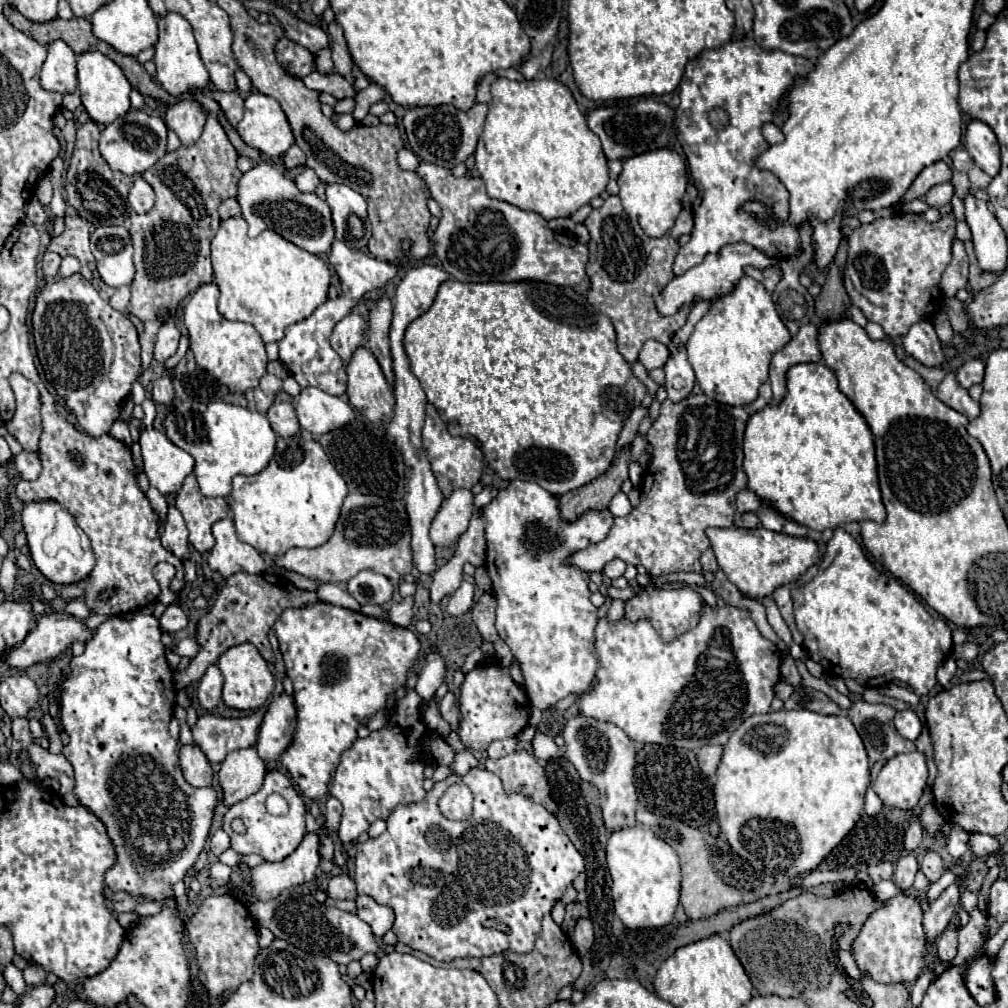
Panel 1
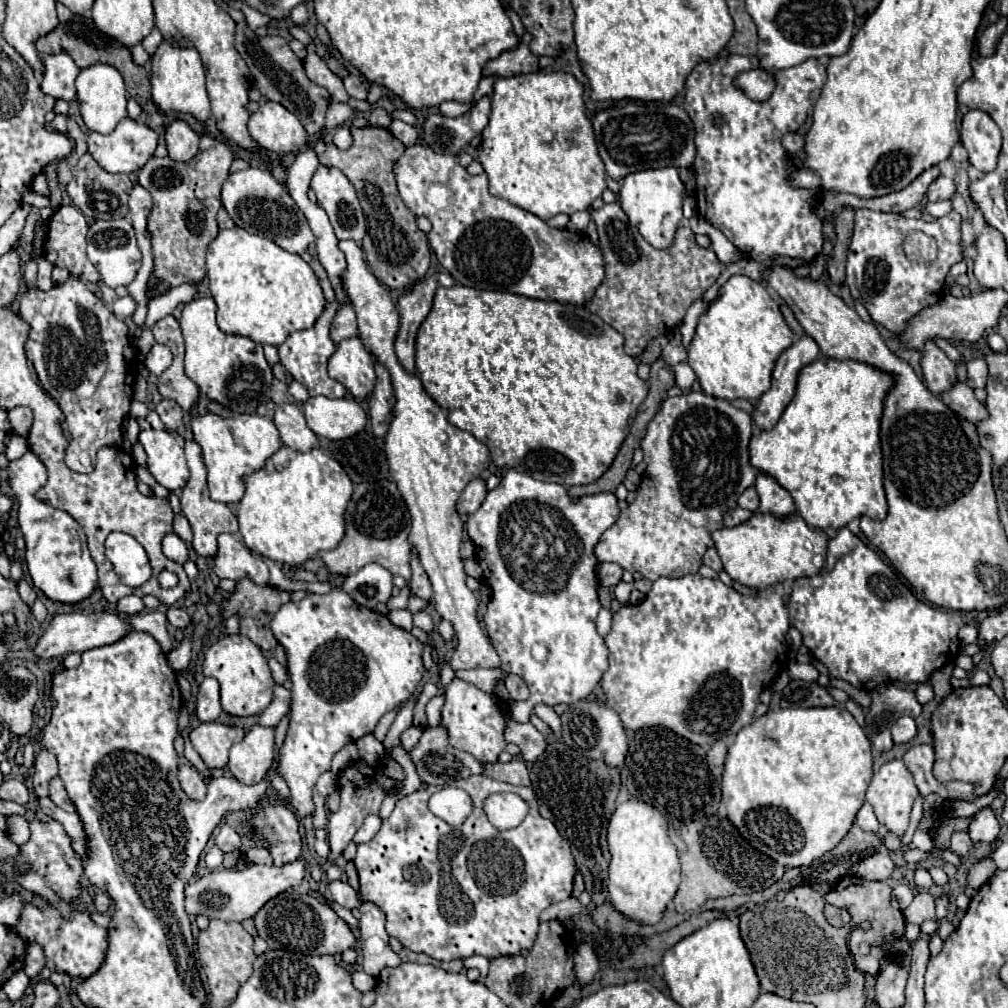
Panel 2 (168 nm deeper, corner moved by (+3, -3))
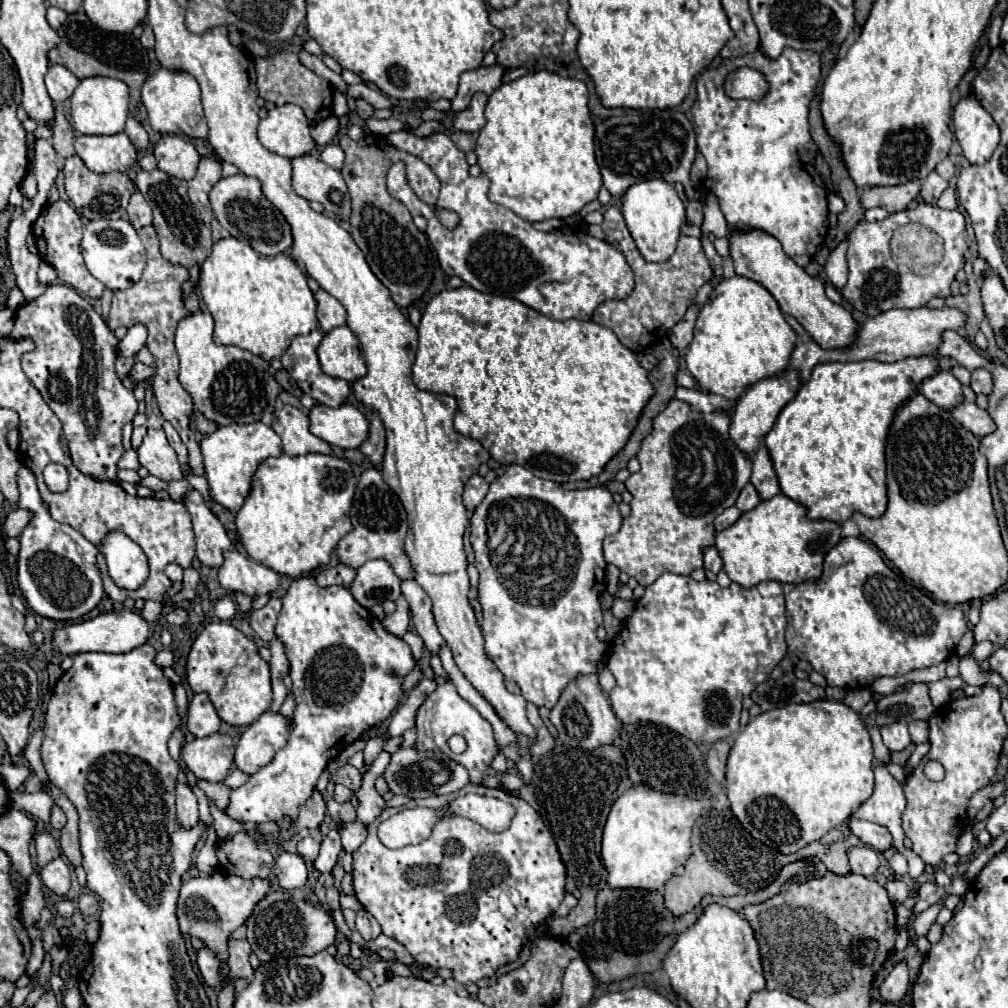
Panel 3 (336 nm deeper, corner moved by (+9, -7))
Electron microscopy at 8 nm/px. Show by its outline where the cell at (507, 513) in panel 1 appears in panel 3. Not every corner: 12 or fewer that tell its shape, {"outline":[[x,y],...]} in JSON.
{"outline":[[520,465],[470,517],[486,655],[552,709],[604,667],[606,487]]}

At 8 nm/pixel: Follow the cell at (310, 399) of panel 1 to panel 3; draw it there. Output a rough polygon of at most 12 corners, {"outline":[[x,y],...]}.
{"outline":[[316,405],[310,431],[330,445],[356,449],[368,419],[354,405]]}

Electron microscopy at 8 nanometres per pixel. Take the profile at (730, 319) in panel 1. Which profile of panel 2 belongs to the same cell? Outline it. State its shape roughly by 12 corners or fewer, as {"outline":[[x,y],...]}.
{"outline":[[734,275],[688,347],[706,395],[758,401],[792,343],[766,285]]}

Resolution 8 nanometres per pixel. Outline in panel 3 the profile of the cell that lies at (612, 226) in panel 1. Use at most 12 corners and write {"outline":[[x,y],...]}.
{"outline":[[622,211],[604,213],[608,243],[636,287],[592,319],[642,353],[684,317],[712,277],[698,237],[664,263],[644,261]]}

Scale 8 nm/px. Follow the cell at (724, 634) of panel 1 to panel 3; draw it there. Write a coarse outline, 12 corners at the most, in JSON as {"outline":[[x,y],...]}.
{"outline":[[662,573],[612,641],[612,709],[694,743],[784,659],[778,581]]}

